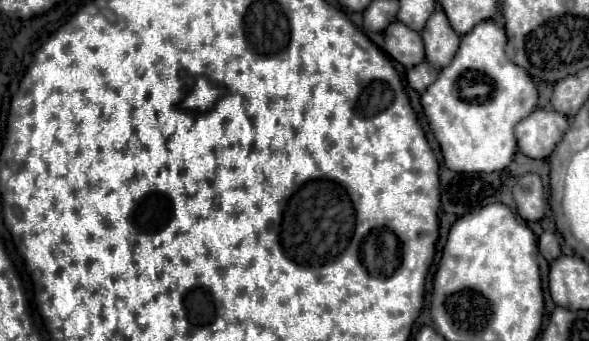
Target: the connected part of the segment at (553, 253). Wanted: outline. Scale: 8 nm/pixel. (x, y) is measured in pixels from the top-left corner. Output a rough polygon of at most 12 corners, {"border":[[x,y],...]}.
{"border":[[542,232],[538,246],[552,262],[560,256],[560,240],[554,232]]}

